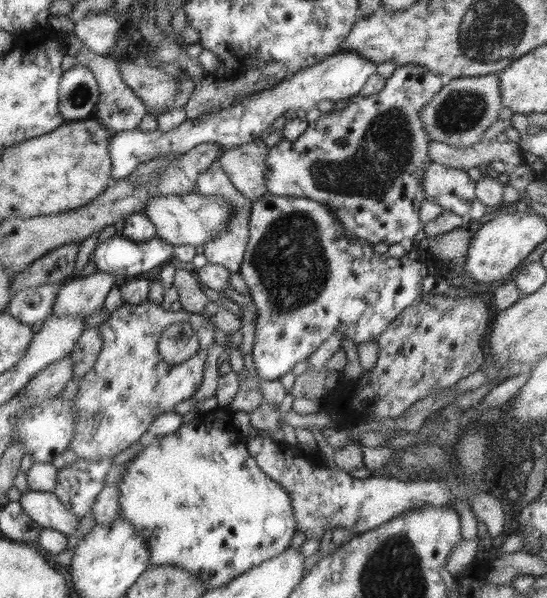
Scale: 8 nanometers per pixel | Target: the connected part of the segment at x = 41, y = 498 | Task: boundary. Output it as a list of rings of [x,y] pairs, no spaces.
[[[29,490],[19,499],[23,511],[42,528],[50,528],[71,536],[77,530],[80,518],[70,512],[52,492]]]

